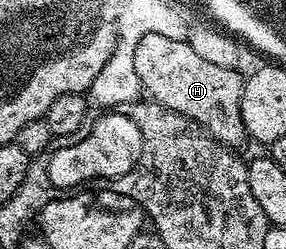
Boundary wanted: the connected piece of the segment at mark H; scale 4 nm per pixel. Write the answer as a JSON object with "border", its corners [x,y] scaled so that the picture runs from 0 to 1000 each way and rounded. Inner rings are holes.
{"border":[[[514,129],[510,141],[493,145],[490,165],[476,173],[476,197],[469,201],[469,281],[483,281],[483,313],[490,317],[490,349],[507,373],[517,369],[542,414],[563,418],[570,434],[591,434],[601,450],[636,458],[657,482],[675,482],[685,498],[696,498],[727,542],[748,558],[769,566],[787,586],[829,586],[850,562],[860,562],[860,534],[853,522],[853,494],[839,486],[839,382],[853,373],[853,321],[846,305],[836,305],[839,289],[822,273],[780,277],[776,265],[738,261],[734,249],[720,249],[717,233],[699,229],[675,197],[668,173],[636,169],[640,157],[619,149],[573,145],[559,129]]]}

